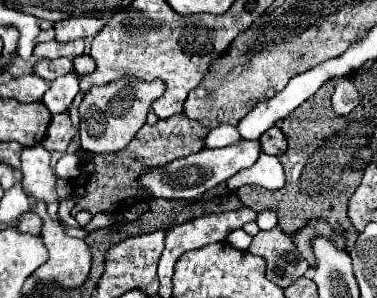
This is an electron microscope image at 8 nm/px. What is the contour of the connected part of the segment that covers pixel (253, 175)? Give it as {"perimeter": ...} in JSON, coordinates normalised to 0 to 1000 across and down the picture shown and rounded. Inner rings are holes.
{"perimeter":[[[692,517],[687,537],[639,577],[629,577],[607,611],[597,611],[607,638],[629,638],[650,617],[682,617],[708,638],[745,631],[756,617],[756,584],[740,530],[724,530],[714,517]]]}

